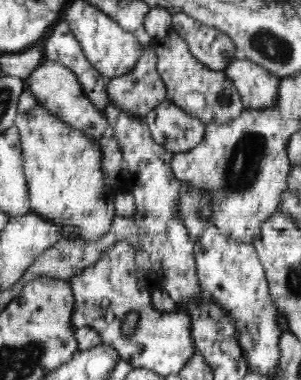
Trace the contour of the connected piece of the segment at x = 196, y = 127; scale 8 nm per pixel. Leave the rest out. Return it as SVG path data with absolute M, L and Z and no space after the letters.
M168 98L146 116L152 138L173 153L189 151L202 139L205 125Z

